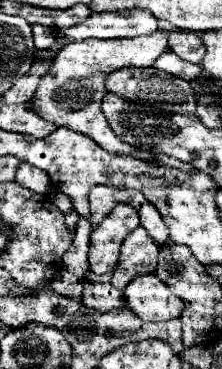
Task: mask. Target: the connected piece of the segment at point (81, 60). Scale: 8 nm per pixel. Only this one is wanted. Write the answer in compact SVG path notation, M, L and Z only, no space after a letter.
M156 31L146 37L132 37L132 39L84 39L78 43L68 43L54 59L54 65L50 71L40 79L36 97L26 103L28 109L36 111L42 119L48 119L50 123L56 123L58 127L68 127L72 131L88 135L92 141L96 141L102 149L106 149L112 155L130 155L140 161L158 163L162 167L174 167L186 173L198 173L190 163L172 159L168 155L154 155L144 153L128 143L124 143L116 133L110 131L104 113L100 111L100 103L104 97L104 79L124 67L150 67L162 53L168 51L168 33Z

